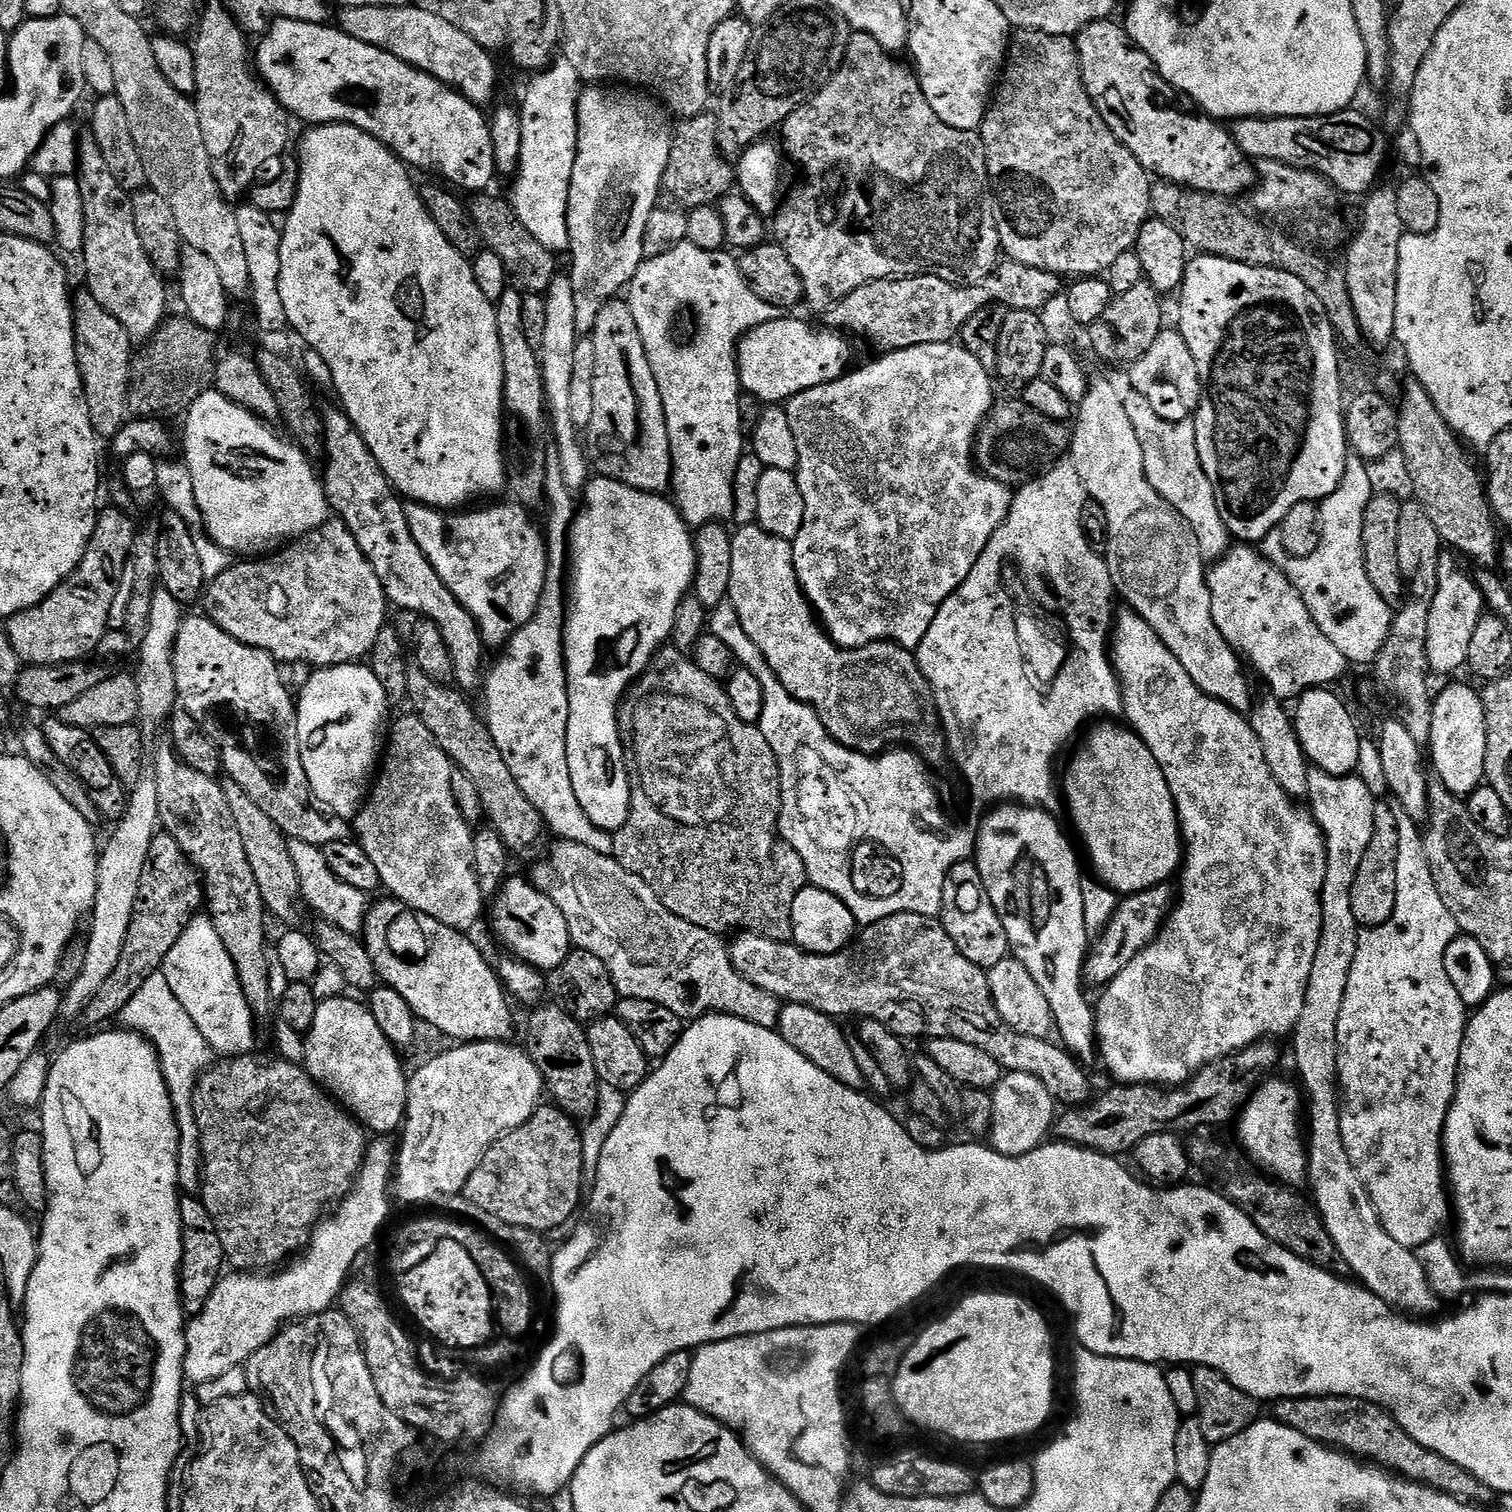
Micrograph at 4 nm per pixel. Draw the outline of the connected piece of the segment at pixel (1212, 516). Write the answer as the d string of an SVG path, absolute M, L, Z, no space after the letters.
M1129 391L1124 396L1126 414L1134 425L1134 434L1138 434L1138 442L1142 442L1142 458L1146 462L1146 478L1186 522L1190 522L1190 530L1194 530L1194 538L1198 538L1198 546L1205 561L1215 562L1227 554L1230 537L1222 522L1222 514L1218 514L1218 502L1214 498L1214 486L1210 486L1210 478L1206 478L1206 470L1202 470L1202 462L1198 458L1198 442L1196 426L1191 419L1178 422L1166 422L1152 407L1142 394Z

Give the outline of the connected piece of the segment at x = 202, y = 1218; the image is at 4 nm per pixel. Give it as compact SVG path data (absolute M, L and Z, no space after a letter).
M181 1195L180 1217L184 1231L184 1261L180 1264L180 1301L184 1304L185 1313L194 1317L203 1313L210 1294L214 1294L214 1286L218 1286L226 1268L226 1261L222 1250L222 1238L218 1238L218 1226L214 1226L214 1218L210 1218L210 1210L206 1210L199 1195Z

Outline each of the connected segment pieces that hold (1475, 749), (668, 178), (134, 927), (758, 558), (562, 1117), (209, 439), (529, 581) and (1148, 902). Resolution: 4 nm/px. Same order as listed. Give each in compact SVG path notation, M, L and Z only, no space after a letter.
M1448 684L1440 693L1435 693L1432 701L1431 748L1431 771L1436 771L1435 779L1450 790L1450 794L1466 798L1485 783L1486 714L1481 693L1477 689L1475 692L1468 684Z
M701 114L684 118L675 125L670 162L664 175L663 195L677 200L679 207L691 210L707 204L715 205L733 191L734 168L720 150L720 125L715 115Z
M161 831L152 840L150 854L146 866L142 870L142 882L138 886L138 902L134 906L134 914L130 918L130 930L126 930L126 946L122 946L122 958L118 958L118 966L106 978L106 982L90 998L90 1006L86 1006L82 1017L83 1023L104 1026L107 1020L115 1021L121 1010L129 1004L130 998L142 990L146 978L150 974L161 971L166 962L166 954L174 950L174 942L182 938L186 926L205 907L204 881L199 868L192 863L174 842L171 834Z
M757 523L748 524L744 527L737 527L731 533L733 546L733 554L735 556L735 567L731 571L730 586L727 599L731 600L734 610L738 614L738 622L742 622L742 630L746 630L746 634L750 638L750 642L754 642L754 646L758 646L758 650L766 658L766 662L770 666L773 674L782 682L782 686L786 686L786 690L793 696L795 700L801 700L804 704L810 705L818 714L818 718L822 722L822 726L826 726L826 730L840 744L846 745L848 748L854 748L857 752L867 752L879 754L885 750L891 749L893 746L907 746L909 749L918 750L919 755L925 761L940 760L944 756L944 740L940 737L940 732L936 729L937 713L934 711L933 705L930 703L930 693L928 683L922 674L919 666L916 665L916 657L909 649L899 648L897 644L889 644L881 642L879 644L867 644L864 648L840 648L835 644L828 633L824 631L813 607L809 604L804 596L803 590L800 589L800 583L796 577L794 570L794 558L792 557L791 543L782 538L778 538L774 534L770 534L766 530L762 530Z
M537 1107L518 1130L489 1146L462 1193L478 1210L486 1210L486 1214L533 1234L562 1227L575 1214L576 1207L581 1207L586 1192L581 1129L560 1107L544 1107Z
M205 390L194 403L189 406L186 415L183 417L184 423L184 455L182 460L187 464L190 478L193 479L194 498L197 499L198 510L201 512L203 527L209 539L216 543L219 547L224 548L229 554L241 552L244 558L263 558L269 554L275 553L277 550L285 547L289 542L299 540L308 532L314 531L318 526L322 526L325 520L329 519L330 509L328 507L328 499L324 493L324 486L321 477L314 469L313 461L304 455L301 448L297 448L291 439L283 440L278 433L275 432L271 423L265 422L249 412L243 404L235 404L233 400L227 400L222 393L215 390Z
M496 504L477 512L464 510L448 515L439 508L423 506L408 506L404 510L414 542L418 542L422 554L426 554L450 594L472 615L480 637L493 650L507 644L515 632L534 618L548 565L545 533L528 528L527 518L519 516L524 514L512 508Z
M1168 882L1125 895L1117 903L1108 924L1091 945L1084 961L1084 980L1089 985L1092 983L1107 986L1114 978L1118 978L1118 974L1122 974L1122 970L1126 970L1126 966L1130 966L1130 962L1134 962L1134 958L1138 958L1138 954L1142 954L1142 950L1146 950L1146 946L1154 942L1173 907L1174 888Z

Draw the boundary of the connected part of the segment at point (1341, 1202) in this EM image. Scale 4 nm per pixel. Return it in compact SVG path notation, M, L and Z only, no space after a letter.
M1312 770L1309 774L1309 792L1307 795L1310 803L1310 811L1312 817L1318 822L1318 826L1324 832L1324 841L1326 842L1326 882L1322 886L1322 934L1318 942L1318 954L1314 954L1314 966L1310 966L1310 982L1306 986L1306 1002L1302 1002L1302 1014L1298 1014L1298 1022L1296 1027L1290 1033L1290 1041L1292 1040L1292 1056L1296 1059L1296 1072L1300 1075L1298 1079L1299 1087L1302 1089L1302 1100L1306 1105L1306 1151L1308 1154L1308 1179L1307 1187L1312 1187L1310 1191L1310 1200L1317 1212L1320 1213L1320 1220L1324 1224L1324 1228L1330 1234L1330 1238L1334 1242L1334 1246L1338 1246L1338 1254L1342 1254L1342 1258L1348 1264L1348 1271L1363 1287L1369 1292L1374 1293L1378 1298L1382 1298L1382 1302L1386 1302L1391 1308L1396 1309L1401 1314L1407 1314L1412 1318L1428 1318L1433 1315L1432 1311L1442 1304L1440 1297L1434 1294L1434 1290L1430 1286L1430 1282L1426 1278L1426 1274L1422 1270L1422 1266L1416 1258L1415 1251L1410 1248L1398 1246L1398 1242L1394 1242L1394 1238L1390 1238L1390 1234L1386 1234L1386 1230L1382 1226L1380 1216L1374 1210L1370 1194L1366 1190L1366 1186L1362 1182L1362 1178L1358 1178L1358 1170L1354 1170L1354 1162L1350 1162L1350 1154L1346 1154L1346 1146L1342 1142L1342 1130L1340 1129L1340 1109L1342 1107L1341 1097L1338 1095L1338 1018L1342 1014L1342 998L1346 994L1346 982L1350 982L1350 966L1354 966L1354 950L1358 946L1358 938L1361 929L1354 918L1354 910L1350 907L1350 890L1354 890L1354 878L1358 878L1358 866L1362 866L1362 858L1366 858L1366 850L1370 846L1370 838L1374 838L1374 810L1378 803L1377 797L1372 796L1370 790L1366 788L1356 774L1350 776L1328 776L1319 770Z

